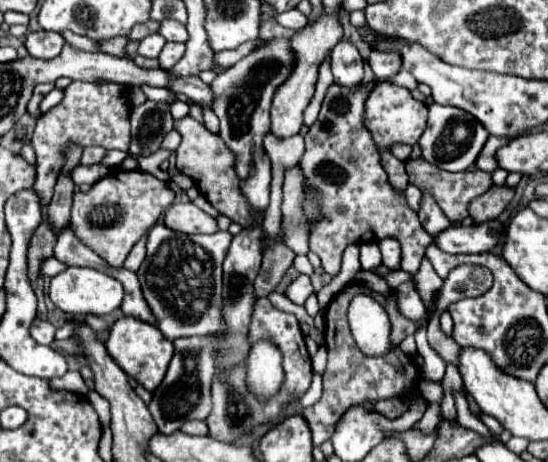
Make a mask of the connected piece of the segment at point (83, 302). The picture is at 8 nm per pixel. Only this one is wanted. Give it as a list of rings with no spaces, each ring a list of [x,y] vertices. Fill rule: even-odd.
[[[67,267],[59,275],[51,279],[49,285],[49,297],[67,315],[109,315],[113,313],[123,299],[123,285],[113,279],[107,273],[101,273],[97,269],[87,269],[87,267]]]

